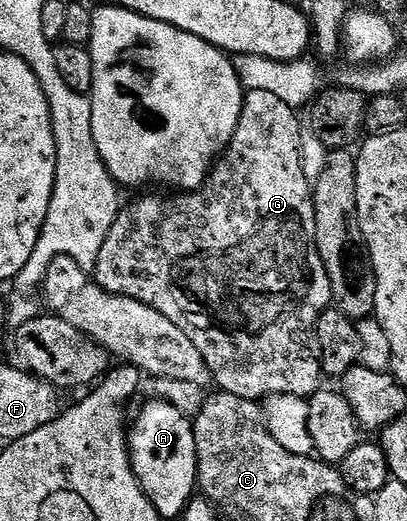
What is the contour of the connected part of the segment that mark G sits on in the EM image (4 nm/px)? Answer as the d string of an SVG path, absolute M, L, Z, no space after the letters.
M249 91L242 99L242 111L236 124L234 139L213 163L210 176L202 187L189 192L171 193L171 198L150 194L147 198L136 199L131 206L123 205L104 240L104 246L100 248L92 271L94 281L109 294L119 294L140 304L148 304L156 308L156 312L168 316L168 320L172 320L172 324L176 324L176 328L180 328L184 336L188 336L192 344L196 344L196 348L200 348L200 356L204 356L208 364L213 385L223 394L241 398L265 400L274 394L287 394L309 399L324 382L322 364L312 345L312 335L318 325L318 315L331 309L334 293L320 252L316 248L314 195L311 184L304 178L301 164L301 140L304 130L303 127L298 127L298 118L294 114L297 114L295 107L284 104L284 100L279 100L277 96L268 92Z

